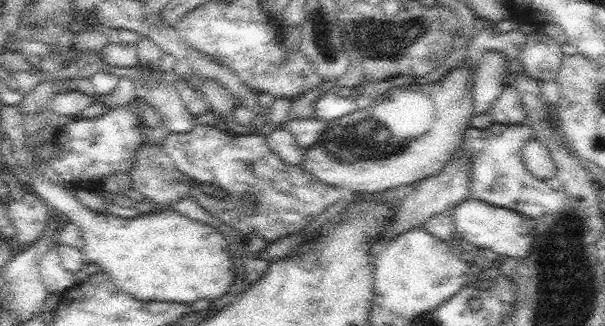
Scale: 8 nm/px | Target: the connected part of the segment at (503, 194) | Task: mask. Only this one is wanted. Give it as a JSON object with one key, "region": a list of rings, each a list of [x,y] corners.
{"region":[[[527,122],[518,125],[494,123],[486,130],[468,127],[459,150],[469,155],[471,159],[471,197],[495,204],[496,207],[517,211],[535,220],[562,211],[568,200],[565,190],[556,191],[547,180],[536,179],[527,173],[522,148],[533,138],[535,138],[534,130]]]}

